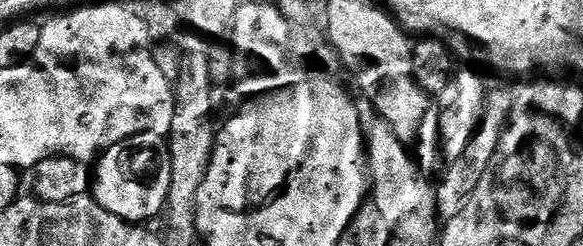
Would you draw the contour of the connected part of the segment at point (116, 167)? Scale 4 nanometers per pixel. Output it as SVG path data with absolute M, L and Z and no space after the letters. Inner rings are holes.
M135 134L100 155L94 166L94 197L106 212L114 212L114 216L122 216L122 220L151 223L151 218L165 213L171 171L165 135Z

